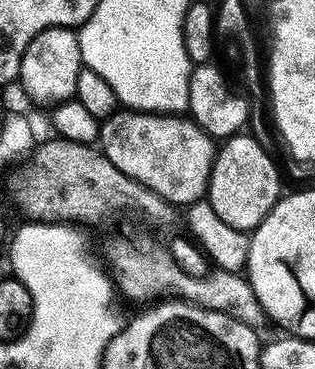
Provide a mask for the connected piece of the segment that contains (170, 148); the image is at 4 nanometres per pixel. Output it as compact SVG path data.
M116 111L99 127L98 144L109 163L117 167L129 179L141 183L152 193L163 198L164 202L188 207L207 196L207 184L211 178L211 168L217 152L216 142L203 128L187 115L168 115L166 113L140 113L138 111Z

